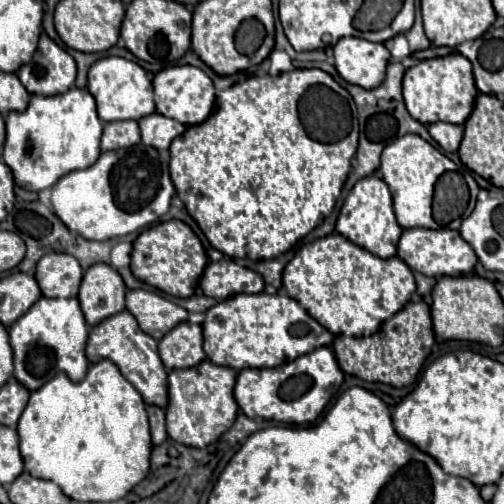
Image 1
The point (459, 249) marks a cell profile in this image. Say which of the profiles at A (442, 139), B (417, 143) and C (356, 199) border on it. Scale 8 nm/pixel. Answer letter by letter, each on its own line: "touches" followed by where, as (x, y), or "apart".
A: apart
B: touches (422, 227)
C: touches (397, 242)

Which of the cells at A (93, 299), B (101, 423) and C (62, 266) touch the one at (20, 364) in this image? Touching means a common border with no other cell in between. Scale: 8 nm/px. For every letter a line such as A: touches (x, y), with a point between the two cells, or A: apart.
A: touches (82, 312)
B: touches (69, 376)
C: touches (58, 296)

